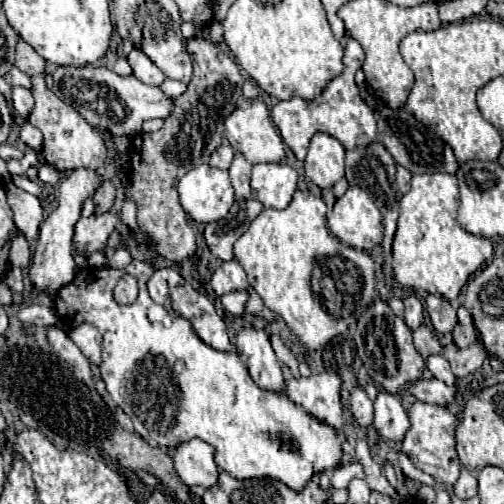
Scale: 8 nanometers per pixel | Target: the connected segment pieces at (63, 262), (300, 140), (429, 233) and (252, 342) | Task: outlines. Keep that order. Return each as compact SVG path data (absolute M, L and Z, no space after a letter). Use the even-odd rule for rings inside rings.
M77 169L77 171L73 171L71 175L67 175L67 177L63 177L59 181L59 203L57 203L57 209L53 209L53 213L41 225L39 241L35 245L33 261L31 261L31 267L29 267L29 279L31 279L35 289L43 289L43 291L55 295L59 287L63 287L65 283L73 281L73 275L77 273L75 261L71 257L73 227L75 227L77 219L81 217L83 203L93 197L93 193L97 191L99 183L101 183L101 179L99 179L97 171L93 171L93 169Z
M347 37L345 55L343 55L345 69L343 69L343 73L339 77L331 79L325 85L325 89L321 91L321 95L317 95L317 99L313 101L313 105L309 105L307 99L293 97L289 101L279 101L271 109L273 123L277 125L277 129L279 129L281 137L283 137L283 143L295 153L297 159L301 159L301 161L305 159L309 141L311 141L311 137L317 131L333 135L335 139L341 141L341 145L345 149L353 149L357 145L369 145L371 141L377 139L377 125L375 125L373 111L365 105L365 101L361 99L359 89L355 85L355 71L361 67L363 59L365 59L365 55L363 55L361 45L353 37Z
M431 173L431 175L413 175L411 189L399 201L399 221L393 237L393 273L395 279L403 287L411 287L415 291L427 291L443 295L453 301L459 297L461 289L467 285L469 277L493 257L493 241L487 237L471 235L457 223L457 207L459 207L459 189L457 177L449 173Z
M251 327L237 331L233 345L259 387L265 387L269 391L283 391L283 369L271 347L269 335L263 329Z

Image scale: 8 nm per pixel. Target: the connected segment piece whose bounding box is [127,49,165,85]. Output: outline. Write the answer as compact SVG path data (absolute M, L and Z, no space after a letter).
M133 49L129 55L129 65L133 69L133 75L149 85L161 85L165 81L165 75L161 73L161 69L141 51L141 49Z

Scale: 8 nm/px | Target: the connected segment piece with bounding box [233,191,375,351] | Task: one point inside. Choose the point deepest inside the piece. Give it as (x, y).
(316, 284)

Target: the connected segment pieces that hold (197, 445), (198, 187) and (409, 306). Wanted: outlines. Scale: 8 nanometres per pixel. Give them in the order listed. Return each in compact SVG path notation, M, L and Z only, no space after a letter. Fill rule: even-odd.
M191 439L177 447L173 461L177 475L189 487L201 485L209 489L217 483L219 471L215 465L215 451L213 447L209 447L209 443L201 439Z
M209 165L187 171L177 189L185 213L197 223L223 219L235 203L235 191L229 173Z
M415 295L405 297L403 303L405 303L405 323L407 323L407 327L409 327L411 331L415 331L417 327L423 325L423 313L425 313L423 303L421 303L421 299L415 297Z

